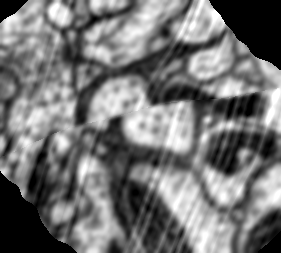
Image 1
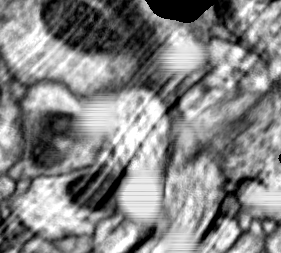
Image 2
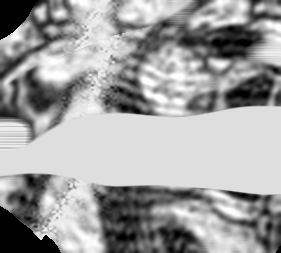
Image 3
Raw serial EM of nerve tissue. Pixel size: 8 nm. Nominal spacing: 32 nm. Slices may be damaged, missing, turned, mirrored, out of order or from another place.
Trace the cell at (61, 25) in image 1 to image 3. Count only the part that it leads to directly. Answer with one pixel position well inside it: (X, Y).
(40, 14)

